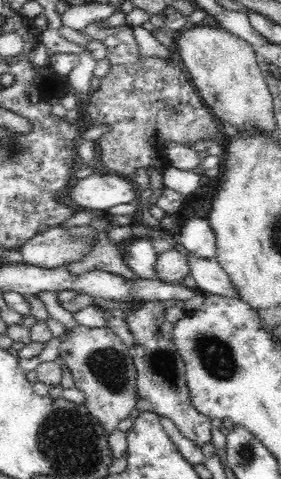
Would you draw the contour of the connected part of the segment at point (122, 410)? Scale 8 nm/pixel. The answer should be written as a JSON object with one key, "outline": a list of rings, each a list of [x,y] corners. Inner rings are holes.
{"outline":[[[77,325],[61,341],[59,355],[69,367],[75,387],[84,392],[84,398],[86,398],[84,404],[86,404],[88,412],[100,422],[100,425],[107,431],[107,435],[110,436],[114,429],[118,427],[118,423],[122,419],[130,417],[130,411],[136,409],[137,368],[126,344],[108,327],[84,327]]]}

